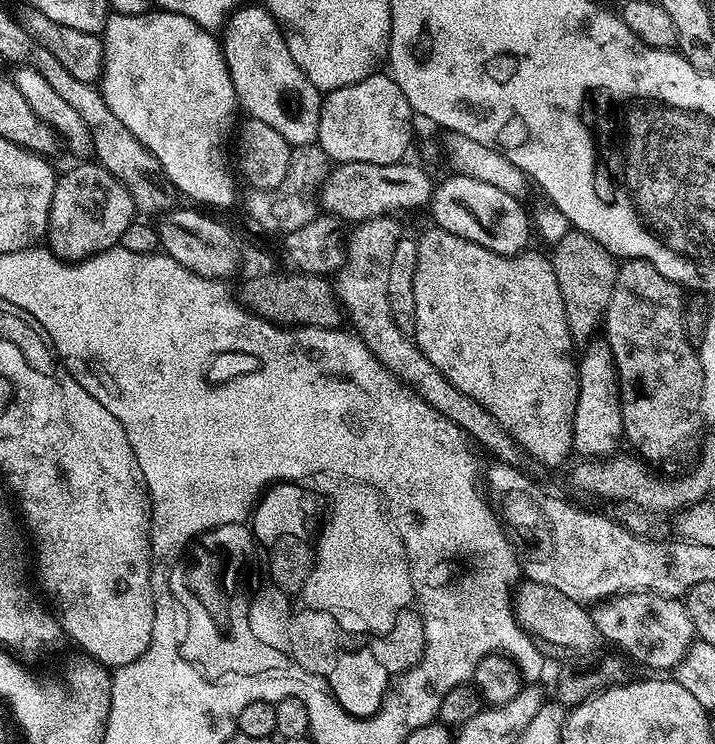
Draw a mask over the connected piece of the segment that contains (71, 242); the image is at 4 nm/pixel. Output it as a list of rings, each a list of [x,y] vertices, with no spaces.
[[[89,162],[89,164],[80,164],[77,168],[72,168],[68,173],[61,175],[56,181],[54,198],[50,206],[48,215],[48,231],[46,233],[47,247],[52,249],[53,256],[65,262],[79,262],[89,260],[99,252],[105,252],[108,248],[117,247],[126,234],[126,226],[130,226],[137,219],[138,213],[136,203],[130,198],[128,188],[114,178],[99,164]]]

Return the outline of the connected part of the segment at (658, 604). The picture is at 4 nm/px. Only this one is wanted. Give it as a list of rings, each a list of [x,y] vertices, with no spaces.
[[[624,592],[621,596],[610,596],[601,600],[591,609],[592,624],[600,631],[601,637],[617,644],[628,656],[633,656],[640,664],[648,668],[675,669],[680,659],[688,652],[689,645],[697,639],[697,634],[687,606],[683,599],[674,596],[659,596],[653,592]]]

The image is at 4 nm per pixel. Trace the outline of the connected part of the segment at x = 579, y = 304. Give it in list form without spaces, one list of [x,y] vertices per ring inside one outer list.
[[[569,230],[560,240],[555,241],[550,259],[554,266],[554,278],[558,278],[558,290],[562,290],[562,306],[566,310],[566,326],[570,326],[570,334],[577,345],[583,346],[593,339],[598,327],[604,318],[604,312],[608,309],[610,294],[614,290],[617,257],[608,253],[589,232],[577,232]]]

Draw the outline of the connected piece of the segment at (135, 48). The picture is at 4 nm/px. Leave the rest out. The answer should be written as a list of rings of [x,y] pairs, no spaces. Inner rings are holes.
[[[152,10],[143,16],[109,15],[102,39],[104,64],[98,87],[106,98],[106,106],[110,106],[122,126],[126,126],[130,134],[158,158],[166,178],[181,197],[189,196],[212,206],[230,207],[234,172],[224,165],[224,139],[228,136],[228,123],[232,120],[232,111],[237,111],[238,101],[221,41],[198,26],[198,22],[163,10]]]

